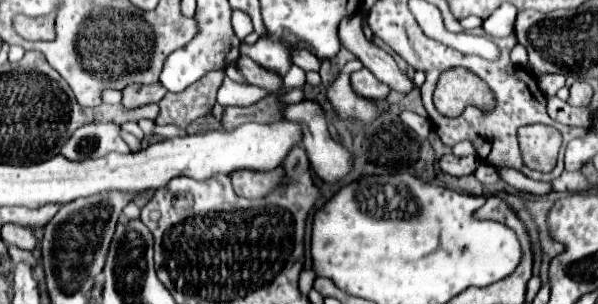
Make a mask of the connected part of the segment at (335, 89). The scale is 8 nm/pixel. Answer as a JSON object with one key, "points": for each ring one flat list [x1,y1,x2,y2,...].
{"points":[[358,59,346,63,340,77,336,79,336,83,328,89,328,101,334,105,336,115,340,115,342,119,358,119,358,121,370,123,378,115,388,111,390,103,386,99,384,101,368,101,352,91,350,76,362,68,363,64]]}

